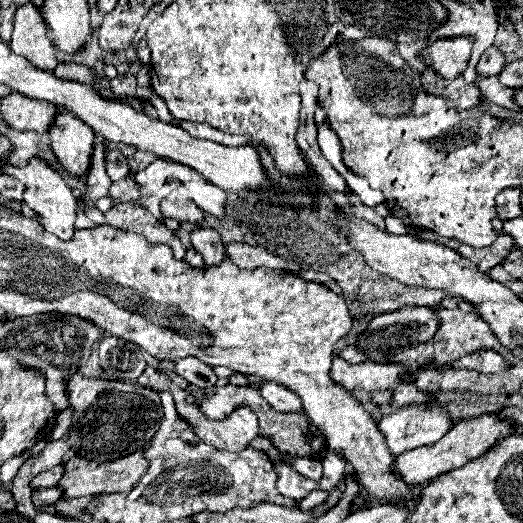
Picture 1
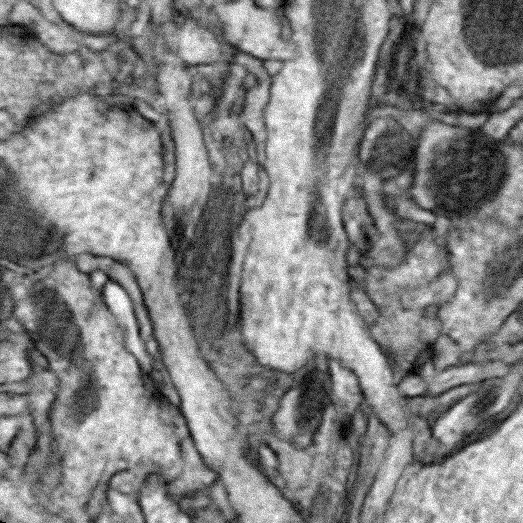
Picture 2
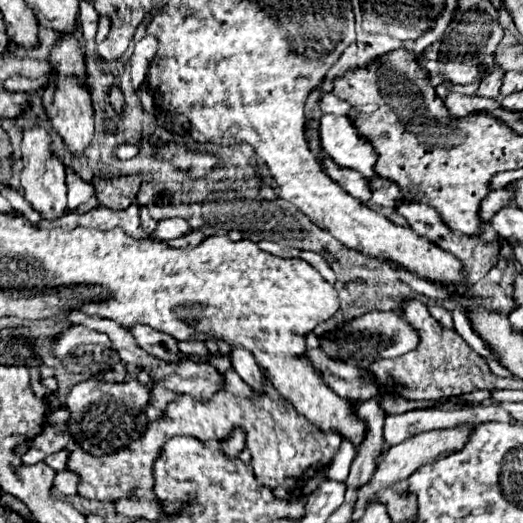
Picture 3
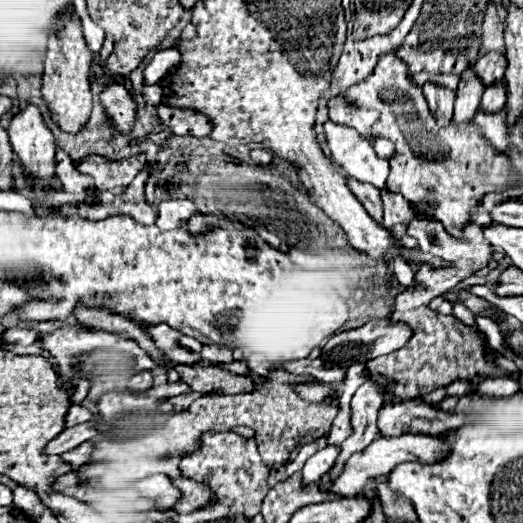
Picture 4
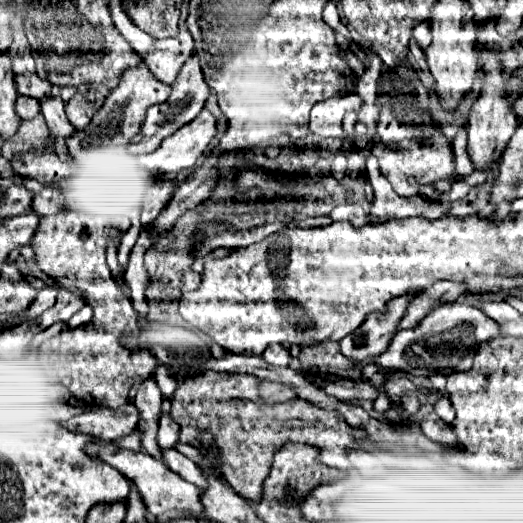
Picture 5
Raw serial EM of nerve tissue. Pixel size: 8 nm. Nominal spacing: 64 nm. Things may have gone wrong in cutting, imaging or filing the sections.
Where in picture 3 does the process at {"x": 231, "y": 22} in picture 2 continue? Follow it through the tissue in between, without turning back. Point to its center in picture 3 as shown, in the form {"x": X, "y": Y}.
{"x": 44, "y": 179}

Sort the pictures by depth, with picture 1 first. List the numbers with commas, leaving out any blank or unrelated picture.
1, 2, 3, 4, 5

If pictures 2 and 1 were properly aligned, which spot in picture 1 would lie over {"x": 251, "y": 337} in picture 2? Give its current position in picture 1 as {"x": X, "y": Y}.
{"x": 318, "y": 288}

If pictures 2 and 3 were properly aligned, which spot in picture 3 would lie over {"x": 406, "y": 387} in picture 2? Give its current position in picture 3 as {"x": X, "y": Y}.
{"x": 339, "y": 465}

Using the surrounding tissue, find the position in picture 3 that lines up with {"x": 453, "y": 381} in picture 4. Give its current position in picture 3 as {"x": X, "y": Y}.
{"x": 458, "y": 389}

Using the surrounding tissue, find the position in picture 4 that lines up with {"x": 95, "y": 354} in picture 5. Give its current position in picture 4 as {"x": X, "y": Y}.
{"x": 424, "y": 343}

